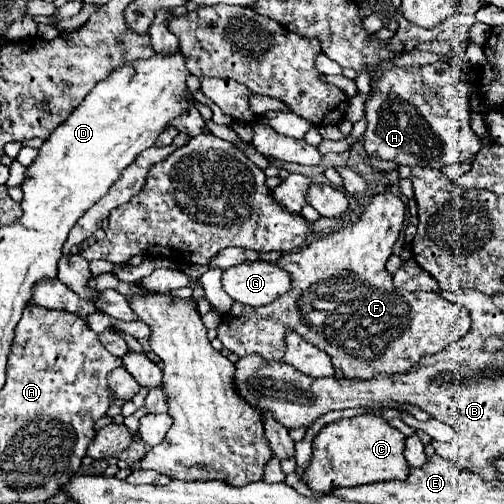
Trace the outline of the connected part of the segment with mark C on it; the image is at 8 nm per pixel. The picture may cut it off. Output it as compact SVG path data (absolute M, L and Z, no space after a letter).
M361 414L349 420L327 424L313 440L313 456L301 480L319 494L331 494L333 488L359 486L385 480L405 480L409 464L403 456L405 436L391 428L385 418Z

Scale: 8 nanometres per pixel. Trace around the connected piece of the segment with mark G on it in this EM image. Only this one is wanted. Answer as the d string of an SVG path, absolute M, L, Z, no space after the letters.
M245 262L223 270L221 286L231 300L247 306L263 306L291 288L285 270L271 262Z

